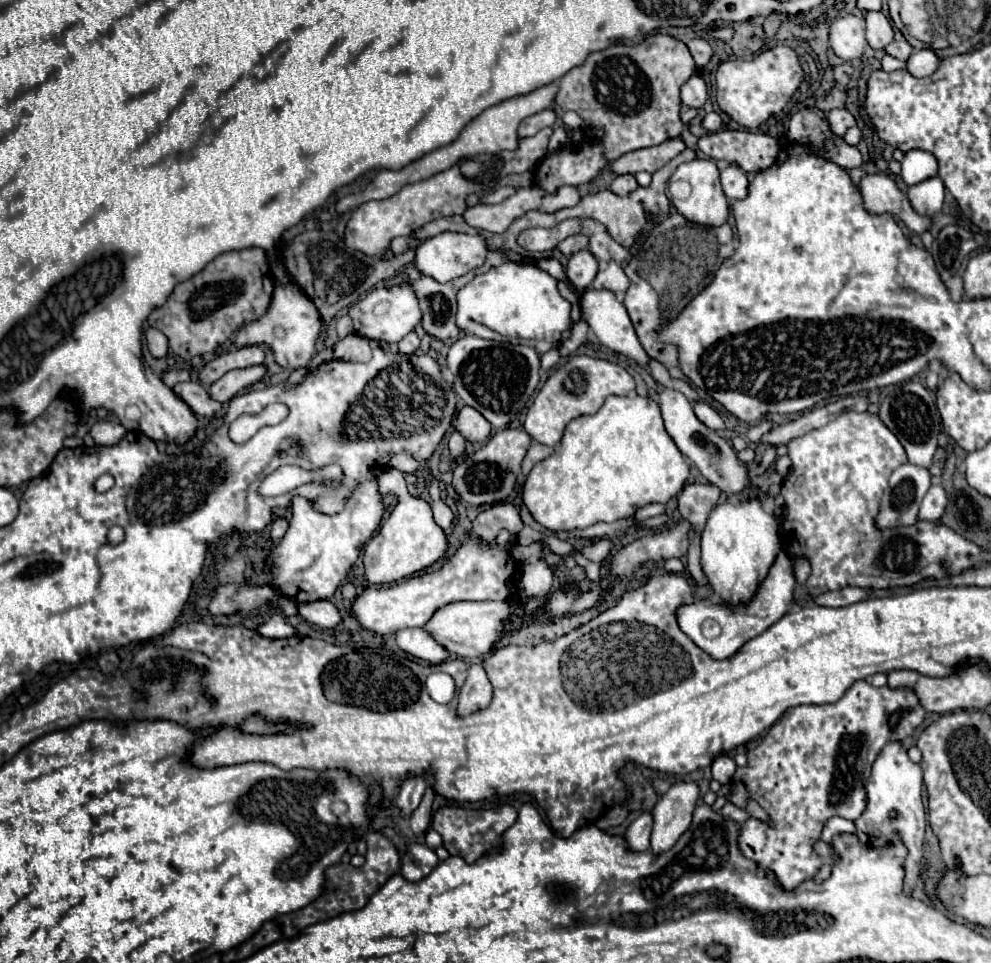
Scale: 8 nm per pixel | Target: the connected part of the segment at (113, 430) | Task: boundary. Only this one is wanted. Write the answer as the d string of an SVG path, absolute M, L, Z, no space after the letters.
M103 421L103 423L95 423L89 433L97 445L115 445L119 439L125 437L127 429L121 423Z

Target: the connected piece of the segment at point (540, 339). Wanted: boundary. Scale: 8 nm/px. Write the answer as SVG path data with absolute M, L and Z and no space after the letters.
M505 261L489 273L477 275L457 293L457 325L465 333L495 341L535 347L541 355L557 349L561 333L571 329L571 303L561 297L557 279L537 265Z

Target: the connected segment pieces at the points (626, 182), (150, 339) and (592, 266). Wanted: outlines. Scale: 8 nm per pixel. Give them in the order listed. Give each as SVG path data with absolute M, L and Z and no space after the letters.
M617 175L615 179L613 179L613 183L611 183L611 191L615 193L615 195L629 195L631 191L635 191L639 185L637 185L637 181L635 181L635 177L633 175Z
M147 329L145 331L145 339L147 339L147 347L151 351L151 355L155 359L159 357L167 357L167 351L169 351L169 343L167 343L167 337L157 331L157 329Z
M581 249L577 253L573 253L569 257L569 263L567 263L567 277L569 281L579 289L587 289L591 285L591 281L595 279L595 273L597 273L599 265L597 265L597 259L595 255L589 251L589 249Z

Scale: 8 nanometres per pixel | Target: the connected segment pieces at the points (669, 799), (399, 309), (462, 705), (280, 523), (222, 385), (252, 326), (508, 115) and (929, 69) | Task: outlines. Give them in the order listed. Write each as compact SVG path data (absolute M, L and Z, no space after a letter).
M695 781L675 783L655 805L653 809L653 833L651 833L651 851L663 853L689 829L691 813L699 799L699 785Z
M409 281L389 287L389 289L375 287L361 303L349 307L349 317L353 319L353 327L359 335L363 335L367 339L385 341L385 343L399 343L421 321L419 301L417 301L415 291L411 289Z
M481 663L471 665L467 671L465 685L459 691L459 715L471 715L479 709L485 709L491 703L491 683Z
M279 517L279 519L275 519L273 521L273 525L271 525L271 539L273 541L279 541L283 535L285 535L285 531L287 531L287 527L289 527L289 523L283 519L283 517Z
M253 365L253 367L247 367L247 369L229 371L209 387L209 395L213 399L221 401L221 403L231 401L235 395L243 393L249 385L261 381L265 375L267 375L267 367L265 365Z
M275 283L275 293L272 295L269 311L261 319L241 327L235 337L235 345L237 347L267 345L269 349L273 349L275 361L281 367L307 369L309 361L315 355L315 343L321 335L321 329L323 329L323 325L321 325L319 311L315 309L313 301L305 293L297 285L281 287L279 283Z
M551 83L551 85L545 85L529 95L523 95L523 97L513 97L513 99L507 99L499 105L493 105L489 107L487 111L483 111L479 117L475 117L459 135L459 139L455 139L453 143L433 151L433 153L427 153L425 157L405 165L403 169L397 169L397 171L391 171L391 169L381 169L379 175L369 183L369 187L361 193L355 193L355 195L347 195L343 199L339 199L337 203L337 213L343 215L347 211L353 211L357 209L359 205L367 203L367 201L373 201L373 199L387 199L391 195L395 195L401 187L409 185L409 183L417 183L417 181L423 181L427 177L433 177L435 173L441 173L445 169L449 169L451 165L459 163L459 159L471 159L475 155L485 155L485 153L499 153L499 151L515 151L519 147L519 137L517 137L517 127L519 123L529 117L529 115L535 115L547 107L551 107L553 99L555 99L555 93L557 93L557 85Z
M921 49L907 59L907 71L915 77L929 77L939 67L939 61L941 59L933 49Z

